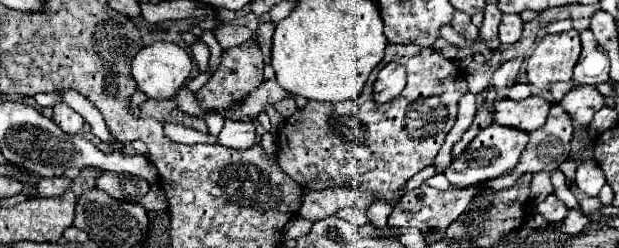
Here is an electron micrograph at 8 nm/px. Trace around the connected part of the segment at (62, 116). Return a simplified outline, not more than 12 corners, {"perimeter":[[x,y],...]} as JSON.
{"perimeter":[[57,103],[53,121],[71,135],[81,133],[85,119]]}

